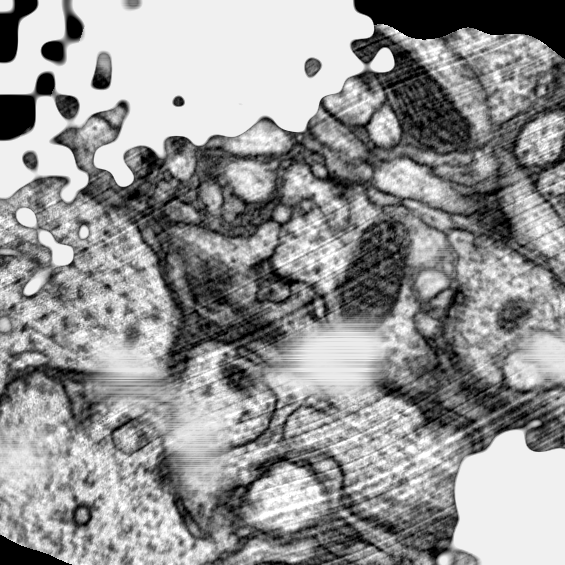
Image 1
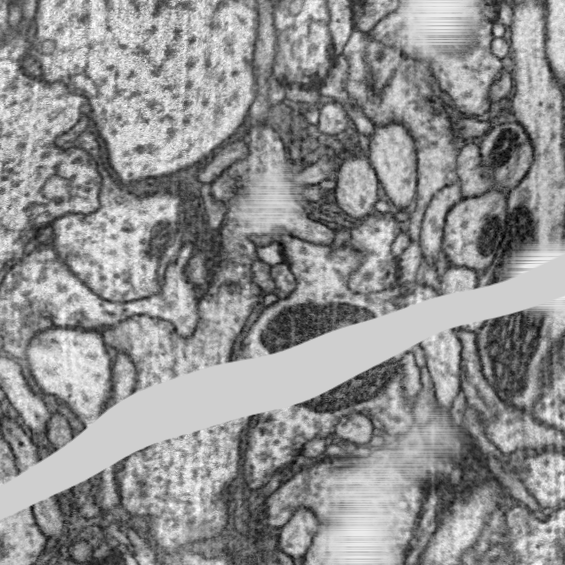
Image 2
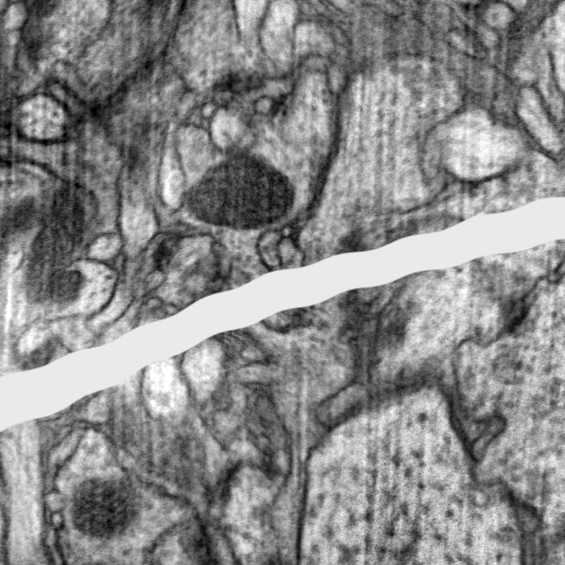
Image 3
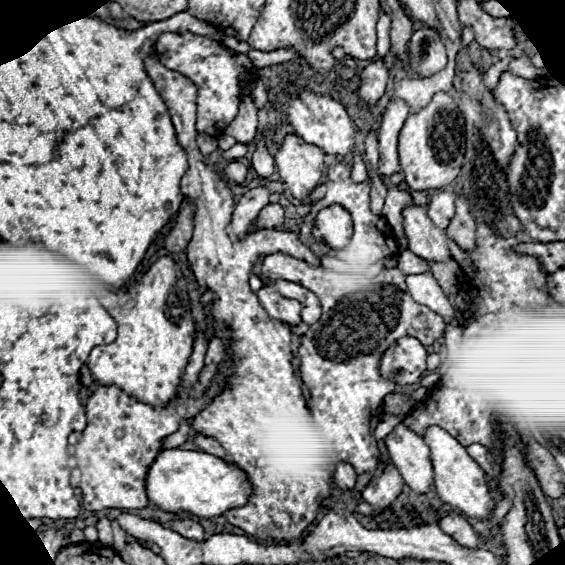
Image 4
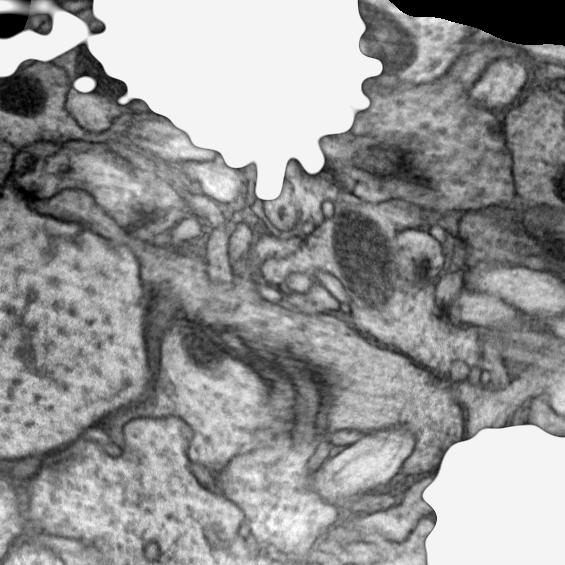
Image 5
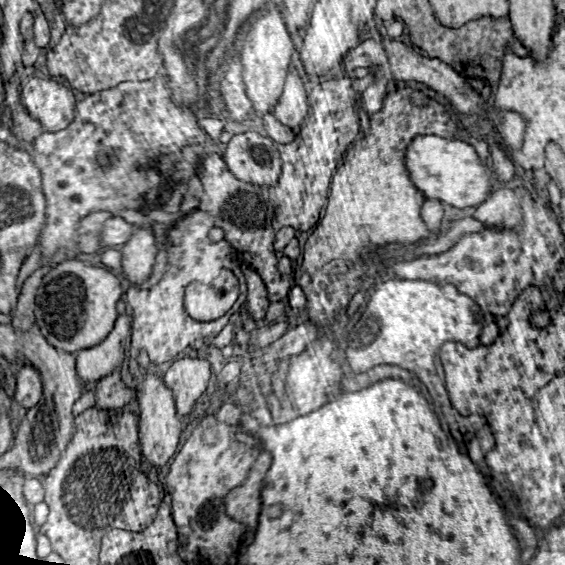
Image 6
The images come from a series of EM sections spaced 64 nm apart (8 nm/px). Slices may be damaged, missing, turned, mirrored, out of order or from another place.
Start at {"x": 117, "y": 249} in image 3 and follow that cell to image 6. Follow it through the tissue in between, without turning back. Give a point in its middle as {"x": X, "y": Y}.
{"x": 117, "y": 232}

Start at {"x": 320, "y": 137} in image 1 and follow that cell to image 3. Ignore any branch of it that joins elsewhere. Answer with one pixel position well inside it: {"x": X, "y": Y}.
{"x": 122, "y": 300}

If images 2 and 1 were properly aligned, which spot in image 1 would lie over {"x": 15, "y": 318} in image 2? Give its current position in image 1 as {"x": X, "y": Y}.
{"x": 222, "y": 513}

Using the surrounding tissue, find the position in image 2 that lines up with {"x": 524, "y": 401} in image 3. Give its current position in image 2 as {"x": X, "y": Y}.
{"x": 36, "y": 160}

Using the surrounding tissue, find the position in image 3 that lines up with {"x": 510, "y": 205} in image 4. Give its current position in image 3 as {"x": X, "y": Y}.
{"x": 52, "y": 215}

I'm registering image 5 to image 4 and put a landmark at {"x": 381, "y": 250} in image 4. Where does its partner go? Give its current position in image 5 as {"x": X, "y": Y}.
{"x": 318, "y": 186}

